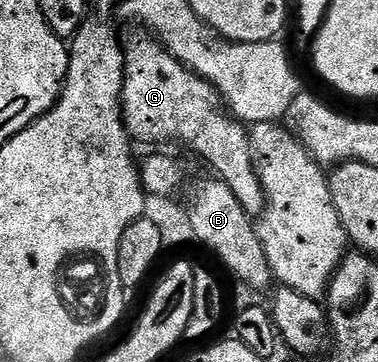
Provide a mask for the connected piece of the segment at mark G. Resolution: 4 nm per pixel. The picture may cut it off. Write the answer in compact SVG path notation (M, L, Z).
M143 36L144 38L132 38L128 43L124 42L122 46L124 57L124 87L122 88L122 96L120 97L120 105L122 107L122 113L124 115L124 127L128 130L129 139L140 142L177 142L180 146L185 146L188 150L193 150L206 165L212 169L211 173L215 177L219 178L221 182L226 184L226 188L230 188L230 192L234 192L234 196L238 196L238 204L242 204L242 208L247 214L253 216L259 216L264 211L264 189L260 184L260 175L258 173L257 163L254 161L254 155L252 153L252 145L248 139L250 130L245 123L237 122L231 114L228 113L218 91L207 82L204 78L200 78L192 70L180 63L169 50L165 50L155 38L151 36Z

